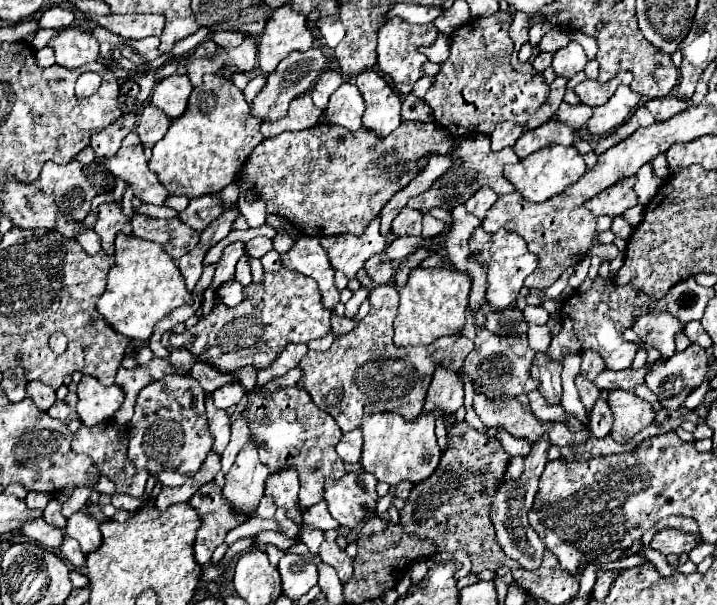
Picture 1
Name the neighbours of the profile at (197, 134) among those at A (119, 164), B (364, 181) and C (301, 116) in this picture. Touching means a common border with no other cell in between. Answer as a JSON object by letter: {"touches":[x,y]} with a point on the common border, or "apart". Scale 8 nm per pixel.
{"A":{"touches":[157,177]},"B":{"touches":[246,158]},"C":{"touches":[260,130]}}

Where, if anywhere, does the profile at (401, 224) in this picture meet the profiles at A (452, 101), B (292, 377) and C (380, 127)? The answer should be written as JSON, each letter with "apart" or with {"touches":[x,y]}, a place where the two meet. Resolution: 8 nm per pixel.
{"A":"apart","B":"apart","C":"apart"}

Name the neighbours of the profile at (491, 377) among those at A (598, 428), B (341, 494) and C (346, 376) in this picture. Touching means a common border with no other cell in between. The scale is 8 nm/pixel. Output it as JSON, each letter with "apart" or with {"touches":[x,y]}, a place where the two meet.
{"A":"apart","B":"apart","C":{"touches":[467,355]}}

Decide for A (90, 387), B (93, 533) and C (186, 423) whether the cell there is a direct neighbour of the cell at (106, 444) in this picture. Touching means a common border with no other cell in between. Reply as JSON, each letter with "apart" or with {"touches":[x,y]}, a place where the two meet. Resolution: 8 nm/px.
{"A":{"touches":[96,424]},"B":"apart","C":{"touches":[129,459]}}

